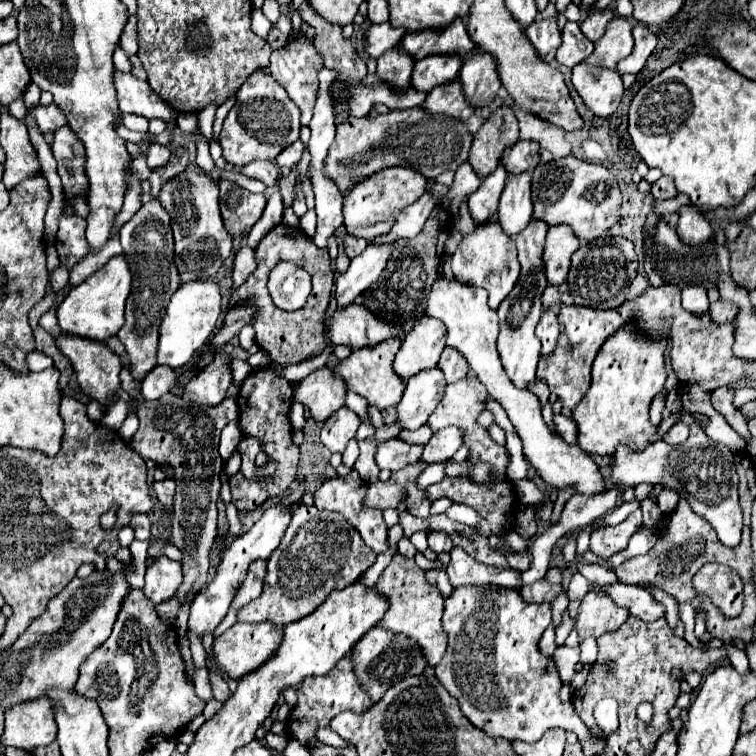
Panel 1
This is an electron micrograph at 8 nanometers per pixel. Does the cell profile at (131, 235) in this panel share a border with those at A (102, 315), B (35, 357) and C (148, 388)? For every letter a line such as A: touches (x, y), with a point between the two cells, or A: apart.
A: touches (129, 291)
B: apart
C: touches (147, 373)

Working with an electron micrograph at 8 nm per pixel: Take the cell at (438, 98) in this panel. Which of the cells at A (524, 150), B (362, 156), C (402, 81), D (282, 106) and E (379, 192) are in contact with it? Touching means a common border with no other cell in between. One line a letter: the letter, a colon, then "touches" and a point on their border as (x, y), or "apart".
A: apart
B: touches (441, 114)
C: apart
D: apart
E: apart

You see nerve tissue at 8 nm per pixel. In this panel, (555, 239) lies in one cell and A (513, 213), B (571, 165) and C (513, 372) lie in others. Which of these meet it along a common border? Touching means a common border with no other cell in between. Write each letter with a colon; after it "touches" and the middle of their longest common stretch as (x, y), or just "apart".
A: apart
B: touches (567, 226)
C: touches (542, 256)

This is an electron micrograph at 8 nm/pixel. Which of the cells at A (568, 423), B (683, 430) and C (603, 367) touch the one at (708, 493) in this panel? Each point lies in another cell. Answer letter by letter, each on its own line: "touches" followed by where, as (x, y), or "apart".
A: apart
B: touches (681, 443)
C: touches (630, 449)

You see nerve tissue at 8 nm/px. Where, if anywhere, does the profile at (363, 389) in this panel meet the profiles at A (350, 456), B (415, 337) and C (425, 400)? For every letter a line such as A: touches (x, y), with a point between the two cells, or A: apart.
A: apart
B: touches (393, 361)
C: touches (402, 394)

